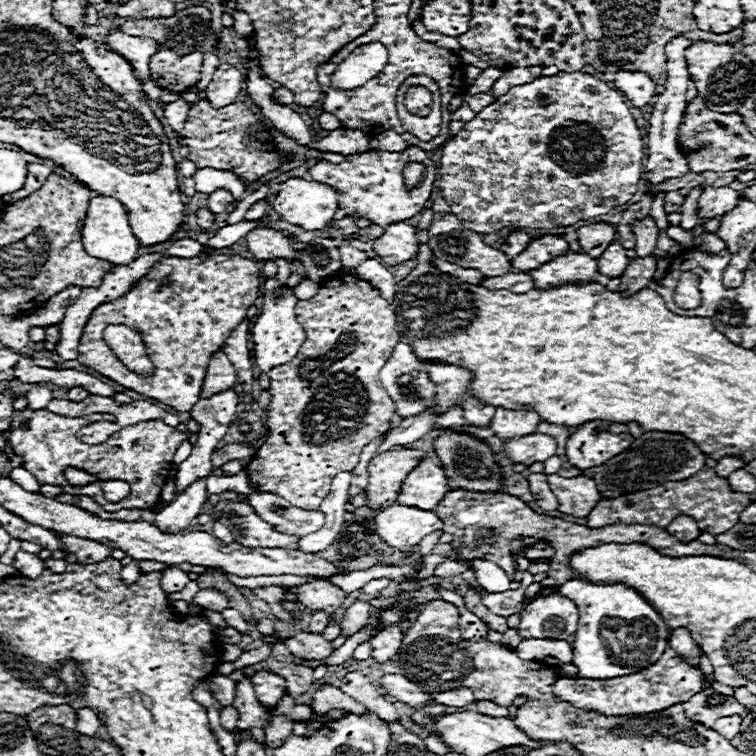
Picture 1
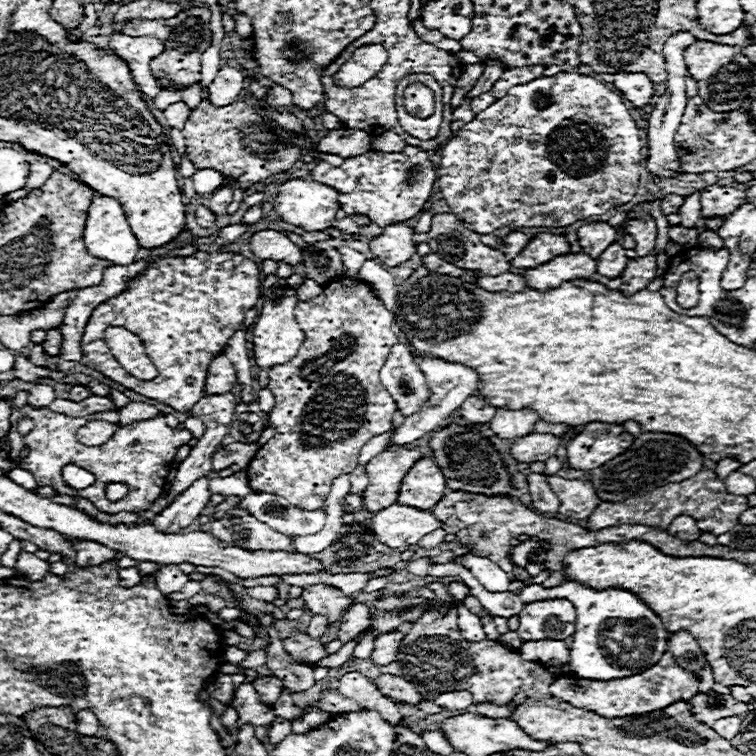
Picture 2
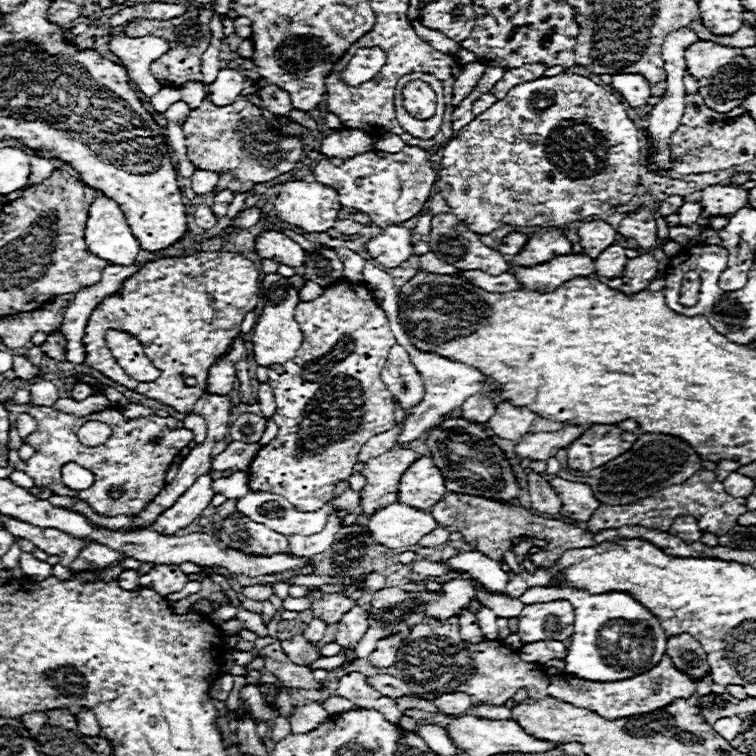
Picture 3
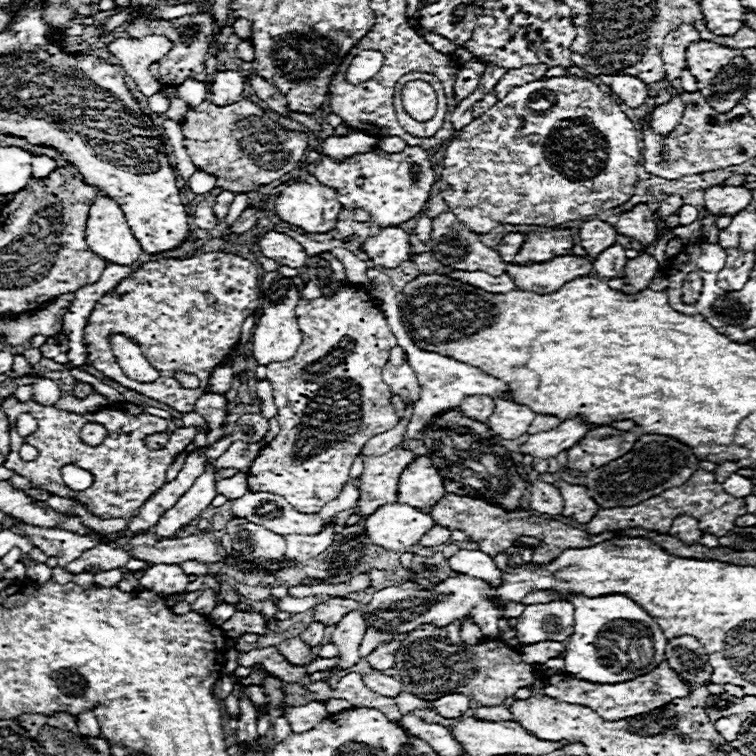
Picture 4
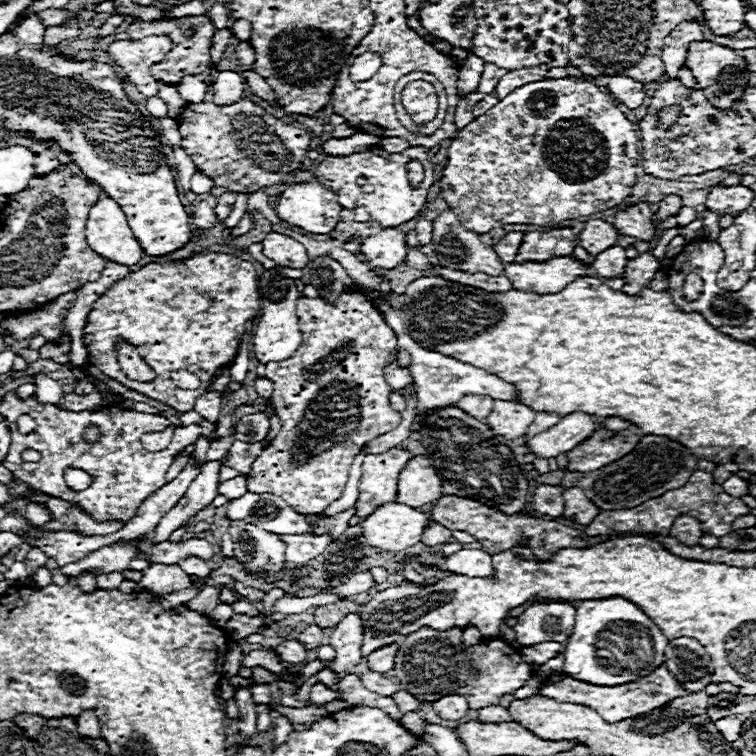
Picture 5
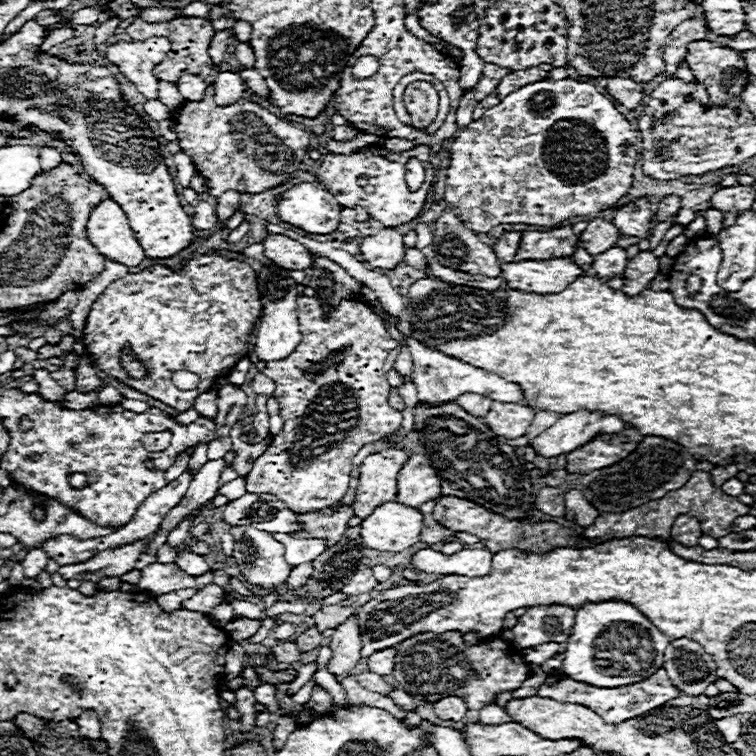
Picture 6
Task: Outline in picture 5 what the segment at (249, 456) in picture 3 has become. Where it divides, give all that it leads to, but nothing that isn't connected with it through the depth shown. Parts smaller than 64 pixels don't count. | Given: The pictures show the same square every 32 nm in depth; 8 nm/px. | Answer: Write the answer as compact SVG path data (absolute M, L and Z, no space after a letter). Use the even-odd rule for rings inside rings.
M234 440L228 458L222 458L224 466L230 466L234 470L238 470L240 474L248 474L252 468L252 462L260 456L260 452L266 448L268 440L262 440L250 446L250 443Z

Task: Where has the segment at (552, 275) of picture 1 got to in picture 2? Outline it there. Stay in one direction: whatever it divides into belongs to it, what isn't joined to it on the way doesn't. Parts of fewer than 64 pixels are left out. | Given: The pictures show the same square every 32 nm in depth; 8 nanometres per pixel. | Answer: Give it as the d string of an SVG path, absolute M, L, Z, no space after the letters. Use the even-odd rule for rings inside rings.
M564 254L554 260L540 264L528 270L516 270L516 274L524 276L528 288L536 290L552 290L568 280L576 280L576 276L584 276L584 280L592 278L596 272L596 260L588 254Z

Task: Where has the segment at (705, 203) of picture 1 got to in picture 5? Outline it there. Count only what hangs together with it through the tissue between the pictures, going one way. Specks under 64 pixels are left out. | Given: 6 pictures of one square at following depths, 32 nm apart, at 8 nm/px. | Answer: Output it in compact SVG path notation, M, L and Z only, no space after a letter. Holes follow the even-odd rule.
M716 186L710 192L706 206L718 214L740 214L750 208L754 200L754 190L748 186Z

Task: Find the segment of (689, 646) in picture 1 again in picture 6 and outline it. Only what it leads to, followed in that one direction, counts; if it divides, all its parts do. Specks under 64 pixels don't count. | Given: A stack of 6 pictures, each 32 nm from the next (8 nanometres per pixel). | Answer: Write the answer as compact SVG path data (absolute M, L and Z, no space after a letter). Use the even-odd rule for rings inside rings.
M688 638L670 642L664 652L664 670L670 680L688 696L704 694L706 686L716 680L716 664L700 644Z

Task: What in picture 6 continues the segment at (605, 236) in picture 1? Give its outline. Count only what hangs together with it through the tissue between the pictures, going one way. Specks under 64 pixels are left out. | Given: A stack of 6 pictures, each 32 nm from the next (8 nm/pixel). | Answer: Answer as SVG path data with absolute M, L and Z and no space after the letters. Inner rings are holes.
M594 218L588 222L588 228L580 234L578 246L588 250L592 256L596 256L596 254L612 248L620 236L622 236L620 230L612 222L602 220L602 218Z

